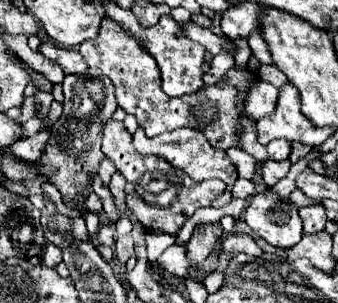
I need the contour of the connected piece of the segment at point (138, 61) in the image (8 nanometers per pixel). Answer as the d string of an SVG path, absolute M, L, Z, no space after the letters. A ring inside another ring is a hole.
M105 18L101 22L99 36L95 40L87 40L79 46L81 56L85 62L93 68L99 68L105 76L111 78L115 84L115 96L119 108L123 108L127 114L133 114L145 132L145 136L153 138L163 132L171 132L175 128L195 128L201 130L207 140L219 148L219 150L229 150L229 148L241 148L247 154L251 154L255 160L267 160L267 150L257 142L257 126L255 122L247 116L245 112L245 96L253 88L257 74L249 68L229 68L225 76L219 80L219 86L207 86L203 91L185 95L182 97L169 98L161 90L161 76L155 58L141 46L137 40L127 32L119 22ZM237 124L243 128L241 134L235 132Z

